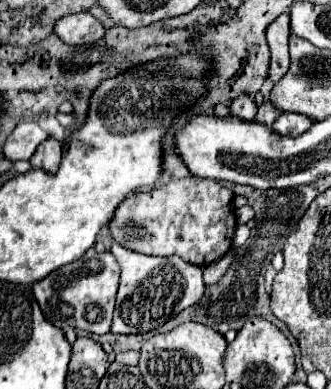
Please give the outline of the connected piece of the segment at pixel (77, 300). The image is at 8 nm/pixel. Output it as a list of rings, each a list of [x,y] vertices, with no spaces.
[[[89,248],[85,256],[75,260],[73,264],[65,264],[53,270],[49,276],[33,284],[33,294],[45,314],[45,318],[57,326],[67,328],[73,326],[77,330],[85,330],[91,334],[107,334],[111,328],[111,314],[115,308],[115,294],[119,286],[119,264],[111,252],[95,252]]]

